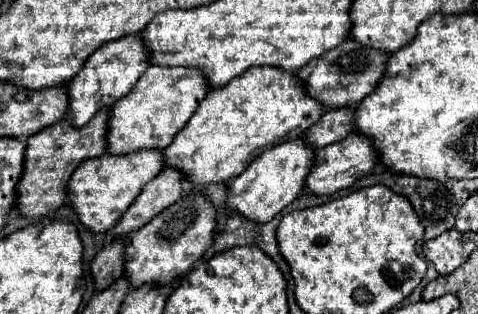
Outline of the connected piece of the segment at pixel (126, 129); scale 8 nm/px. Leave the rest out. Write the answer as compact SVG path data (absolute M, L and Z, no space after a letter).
M150 65L136 81L132 91L108 109L106 153L128 155L142 149L166 149L174 135L192 117L208 93L204 75L190 67L154 67Z

